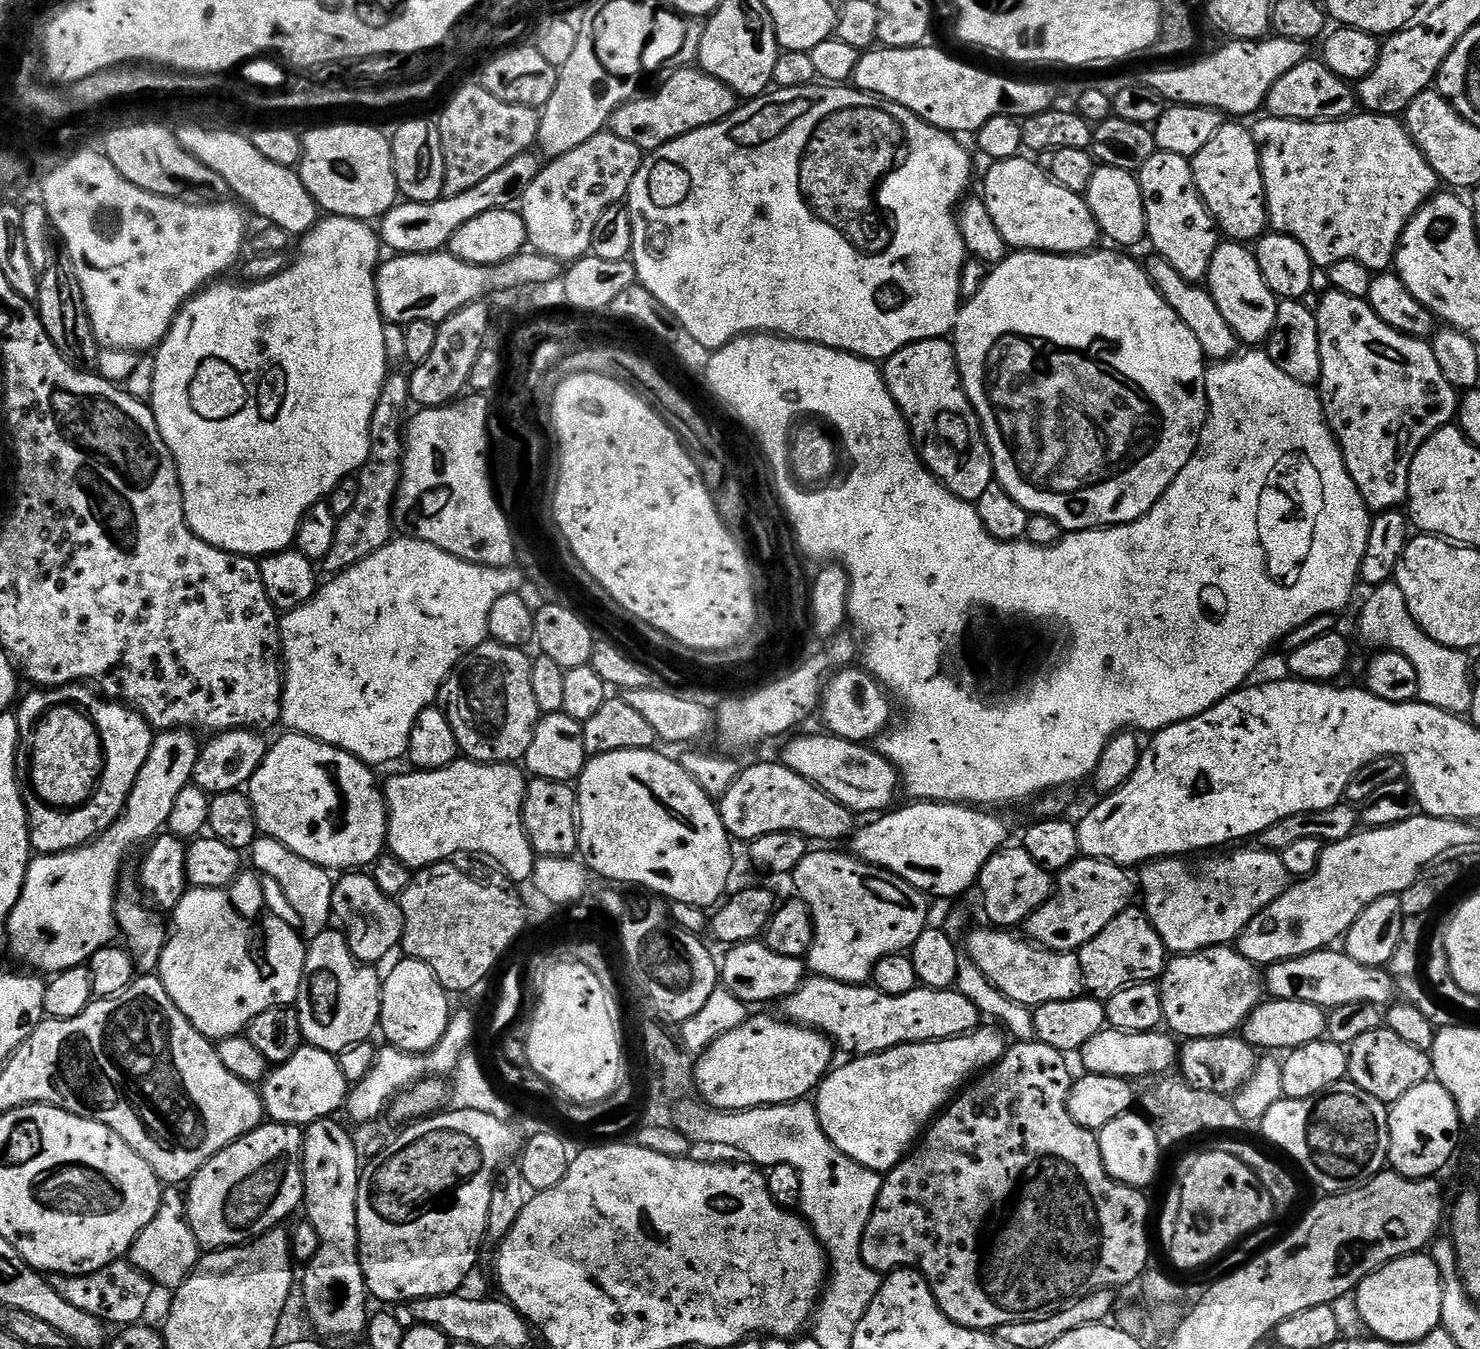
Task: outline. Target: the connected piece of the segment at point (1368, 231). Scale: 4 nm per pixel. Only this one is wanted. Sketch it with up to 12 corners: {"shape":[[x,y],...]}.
{"shape":[[1395,116],[1257,119],[1273,233],[1393,267],[1442,181]]}

